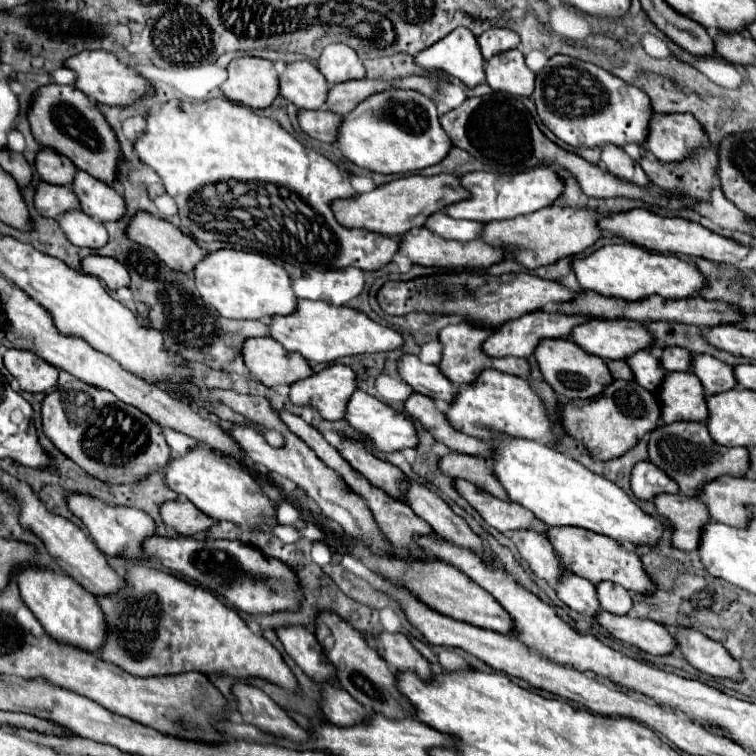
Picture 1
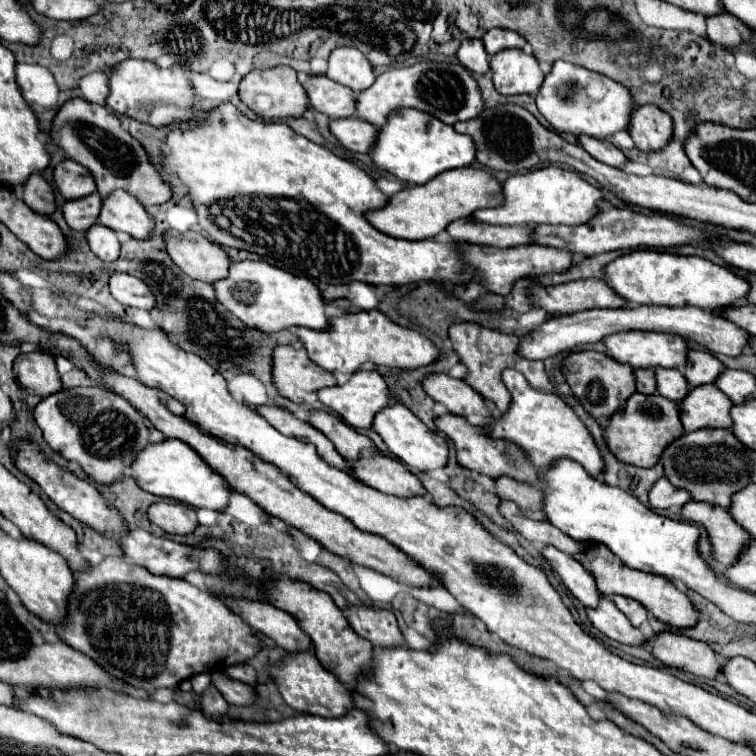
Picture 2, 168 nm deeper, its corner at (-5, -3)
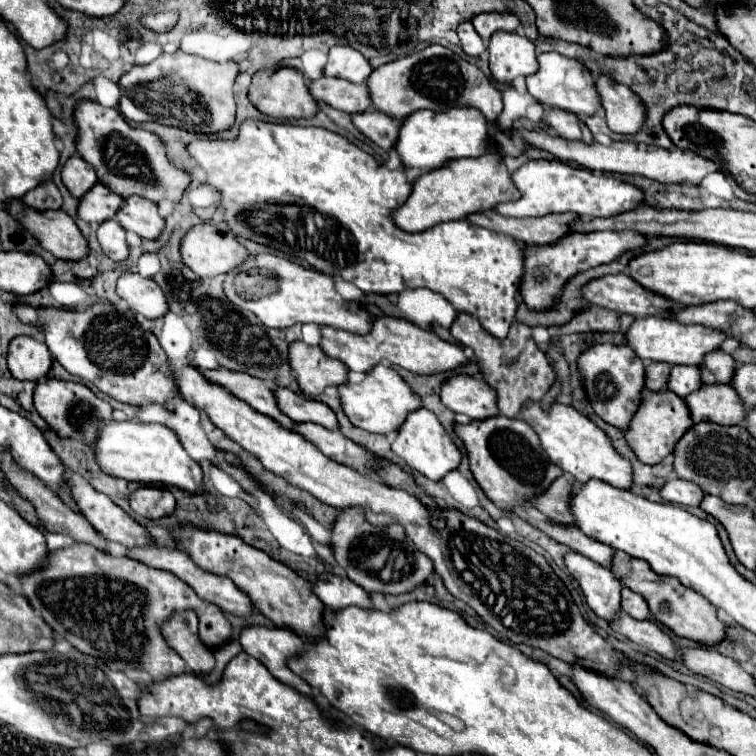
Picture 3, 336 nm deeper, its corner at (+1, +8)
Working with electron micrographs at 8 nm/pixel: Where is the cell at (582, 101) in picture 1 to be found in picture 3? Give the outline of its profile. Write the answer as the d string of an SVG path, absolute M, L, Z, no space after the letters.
M557 52L539 54L537 62L539 62L539 72L525 78L527 90L537 102L573 112L577 116L591 116L601 108L597 100L597 92L595 92L595 76L581 62L573 58L565 58Z

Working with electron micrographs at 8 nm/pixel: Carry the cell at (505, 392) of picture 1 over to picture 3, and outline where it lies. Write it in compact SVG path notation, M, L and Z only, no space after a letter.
M555 402L551 406L551 412L543 412L539 404L525 404L525 408L521 410L521 418L535 428L535 432L539 434L541 446L545 448L545 452L549 454L553 464L557 464L559 468L569 472L575 478L575 482L585 484L595 478L595 480L607 482L615 488L631 490L631 484L633 484L631 462L625 460L613 448L611 438L597 424L593 424L589 418L579 414L573 406L563 406L563 404Z

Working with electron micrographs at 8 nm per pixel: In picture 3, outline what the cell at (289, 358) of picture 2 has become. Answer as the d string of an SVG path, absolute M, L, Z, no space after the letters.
M293 342L289 348L289 364L305 396L317 396L327 386L341 386L347 382L347 366L341 360L329 358L319 346Z

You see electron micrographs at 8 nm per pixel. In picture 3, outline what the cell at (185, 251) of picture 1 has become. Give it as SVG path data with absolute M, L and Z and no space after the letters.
M199 224L183 238L181 256L197 276L219 276L241 266L249 258L249 252L231 232L221 232L211 224Z

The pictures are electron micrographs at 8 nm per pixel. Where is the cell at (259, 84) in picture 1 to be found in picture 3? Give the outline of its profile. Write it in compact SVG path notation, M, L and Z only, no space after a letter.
M279 68L275 72L257 72L249 86L249 100L253 106L271 118L313 118L319 112L315 98L309 94L305 78L295 68Z

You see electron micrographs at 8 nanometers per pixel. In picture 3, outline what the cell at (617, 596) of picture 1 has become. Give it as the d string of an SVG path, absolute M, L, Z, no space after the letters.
M627 586L623 588L621 594L623 594L621 608L623 608L629 616L633 616L635 620L647 620L647 618L649 618L649 606L647 606L647 602L643 600L643 596L639 596L637 592L629 590Z

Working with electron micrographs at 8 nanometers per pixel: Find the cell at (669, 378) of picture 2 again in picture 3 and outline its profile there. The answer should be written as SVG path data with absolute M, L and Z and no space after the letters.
M673 366L669 376L669 390L679 394L681 398L689 396L697 388L703 386L701 380L701 368L689 368L689 366Z

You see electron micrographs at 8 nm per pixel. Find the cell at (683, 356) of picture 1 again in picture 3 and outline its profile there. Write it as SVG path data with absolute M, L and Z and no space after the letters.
M723 350L709 352L709 356L705 356L705 364L701 366L703 382L705 384L731 384L735 368L737 368L735 360Z

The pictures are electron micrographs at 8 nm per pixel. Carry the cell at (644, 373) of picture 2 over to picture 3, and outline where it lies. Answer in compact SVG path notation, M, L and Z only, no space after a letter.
M651 362L647 366L647 376L645 376L645 386L651 392L661 392L667 388L667 380L669 380L669 372L671 366L669 364L661 364L661 362Z

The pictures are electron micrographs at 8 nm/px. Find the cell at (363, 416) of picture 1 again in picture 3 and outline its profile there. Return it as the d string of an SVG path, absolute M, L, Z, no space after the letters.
M419 408L417 412L411 412L405 420L405 424L399 428L397 438L391 444L393 452L407 462L409 468L421 472L423 476L427 476L429 480L443 480L445 474L453 472L459 468L461 464L461 452L459 448L453 444L451 436L445 432L445 428L441 426L441 422L437 420L437 416L425 408Z

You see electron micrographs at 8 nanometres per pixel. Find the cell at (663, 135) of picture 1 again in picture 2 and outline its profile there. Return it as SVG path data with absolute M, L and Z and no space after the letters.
M655 105L637 107L631 113L629 135L635 141L639 151L659 151L673 137L673 121L671 115L657 109Z

